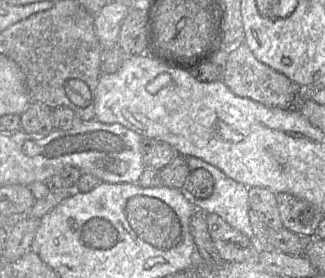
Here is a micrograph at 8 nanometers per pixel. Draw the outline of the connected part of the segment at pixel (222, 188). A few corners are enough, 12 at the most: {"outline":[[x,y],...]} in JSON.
{"outline":[[185,157],[190,170],[206,170],[213,192],[206,199],[182,193],[206,214],[217,214],[254,239],[248,187],[211,164]]}

